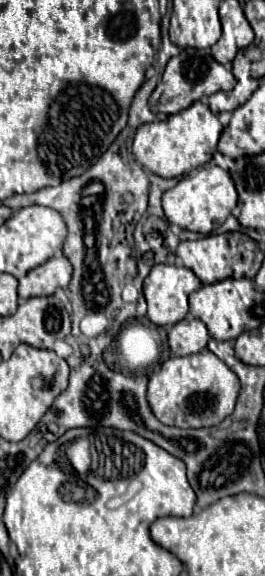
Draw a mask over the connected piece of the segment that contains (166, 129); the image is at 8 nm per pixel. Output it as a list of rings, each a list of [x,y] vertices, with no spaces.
[[[200,100],[188,106],[186,110],[168,116],[166,120],[154,120],[150,124],[142,124],[136,130],[134,136],[134,158],[150,172],[154,172],[160,178],[176,178],[182,174],[188,174],[196,170],[198,166],[204,166],[212,160],[212,154],[216,150],[222,124],[216,114],[210,112],[206,104]]]

